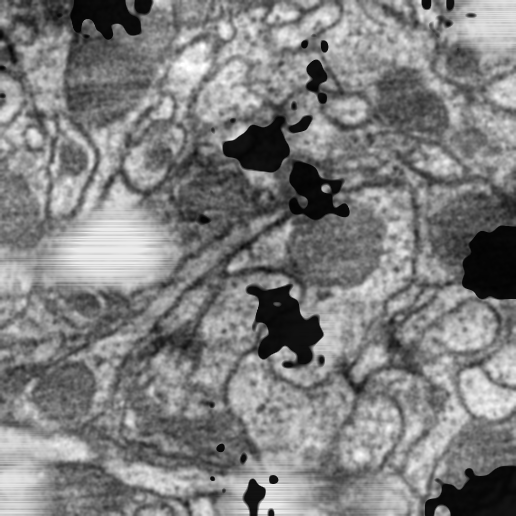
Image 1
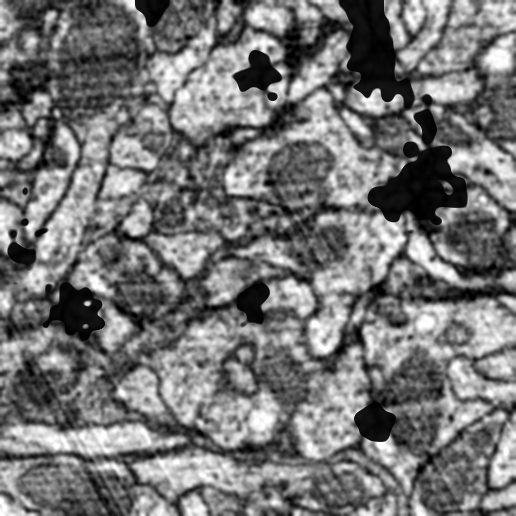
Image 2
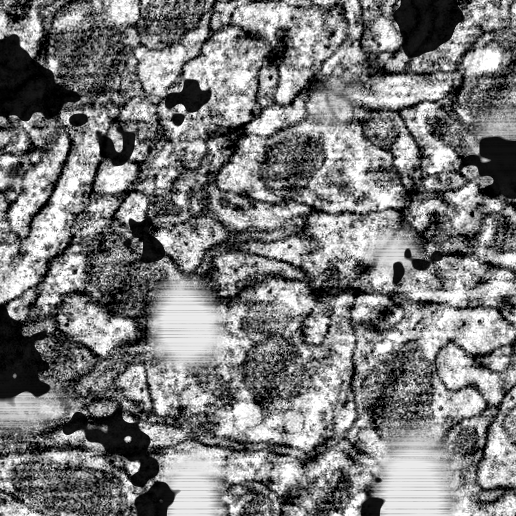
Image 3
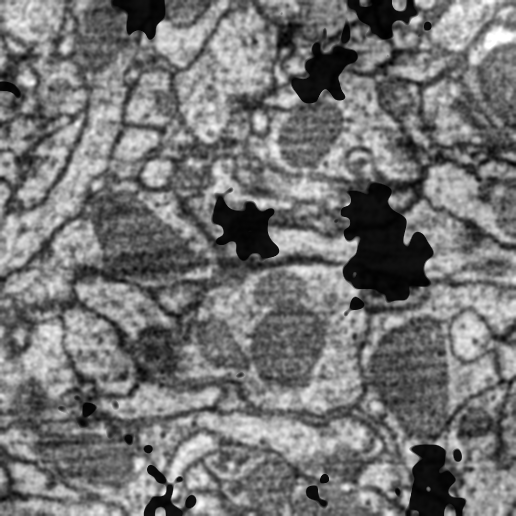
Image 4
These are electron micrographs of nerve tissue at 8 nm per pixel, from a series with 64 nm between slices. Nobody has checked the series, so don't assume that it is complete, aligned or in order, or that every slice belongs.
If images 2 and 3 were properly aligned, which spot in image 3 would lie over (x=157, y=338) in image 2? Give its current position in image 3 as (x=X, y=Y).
(x=146, y=332)

